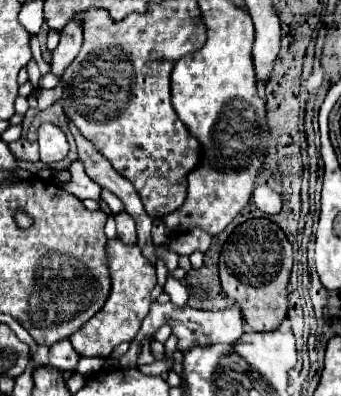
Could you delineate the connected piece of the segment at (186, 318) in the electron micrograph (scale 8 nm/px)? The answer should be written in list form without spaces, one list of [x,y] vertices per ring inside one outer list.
[[[152,303],[148,315],[144,317],[144,323],[140,325],[138,335],[130,341],[130,349],[126,351],[126,355],[120,357],[120,365],[122,367],[136,367],[138,365],[138,357],[140,357],[140,345],[146,337],[152,337],[164,323],[168,323],[172,327],[172,335],[178,337],[178,351],[186,351],[188,347],[210,347],[216,343],[234,343],[240,339],[240,335],[244,333],[244,319],[238,307],[228,307],[228,309],[218,309],[218,311],[202,311],[202,309],[194,309],[190,305],[184,307],[174,307],[170,303],[166,305],[158,305]]]

